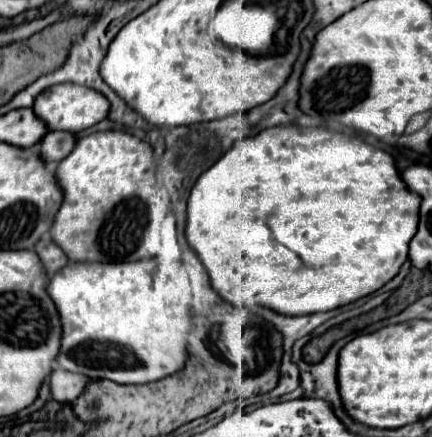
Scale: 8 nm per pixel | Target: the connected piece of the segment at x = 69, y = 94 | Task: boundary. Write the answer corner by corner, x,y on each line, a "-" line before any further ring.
63,83
63,85
53,85
47,91
43,91
35,105
33,105
37,117
45,119
51,131
71,131
71,133
79,133
99,121
103,121
109,113
109,101
105,99
105,95
101,95
99,91
93,91
91,87
79,87
73,83

